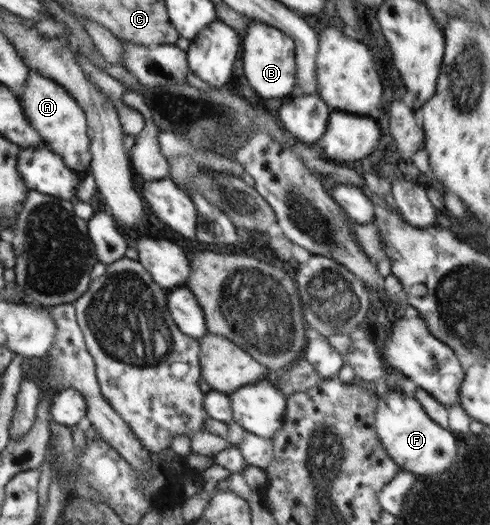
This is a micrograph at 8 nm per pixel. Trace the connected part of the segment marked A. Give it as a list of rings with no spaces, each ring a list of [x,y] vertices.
[[[28,68],[26,84],[18,95],[25,116],[48,148],[57,153],[70,169],[82,176],[88,174],[92,158],[85,111],[78,105],[76,98],[57,81],[37,72],[36,68]]]

